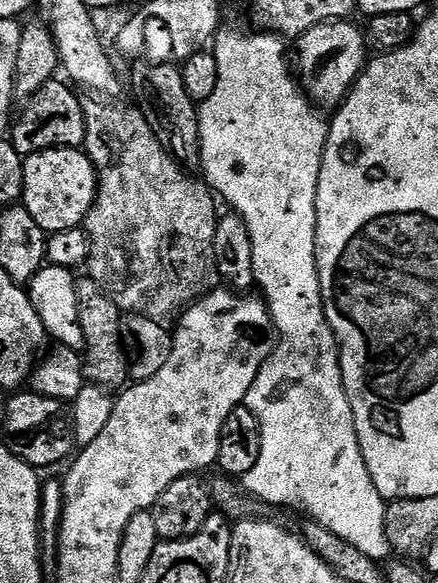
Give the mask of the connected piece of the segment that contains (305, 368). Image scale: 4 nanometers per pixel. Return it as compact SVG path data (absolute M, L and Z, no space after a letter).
M219 29L213 43L212 52L216 56L216 68L220 68L220 80L216 80L216 92L208 96L206 102L201 103L198 112L198 123L200 124L200 144L202 145L201 173L204 181L211 191L219 199L227 202L229 209L244 220L248 228L248 236L252 236L252 268L254 269L254 281L257 289L264 295L265 301L270 307L270 313L276 319L276 326L279 331L286 333L286 338L290 342L279 341L266 363L260 368L252 388L248 392L244 405L256 416L260 424L260 460L256 460L256 468L252 472L241 475L240 485L251 498L259 503L267 502L270 506L295 506L298 510L303 510L317 525L324 527L328 532L340 536L340 540L348 540L352 548L360 548L364 556L375 560L389 559L392 551L390 541L386 535L386 507L387 499L382 497L382 493L372 484L372 476L368 472L368 464L364 464L364 456L360 452L360 440L356 436L356 424L352 416L352 408L348 404L346 389L342 383L342 369L338 366L338 344L330 340L327 341L326 350L314 350L310 341L318 334L318 329L324 326L324 303L322 301L322 285L318 279L318 261L314 255L314 241L316 240L316 188L320 180L320 168L322 167L322 157L326 147L326 136L328 133L327 119L322 119L316 106L303 93L299 79L292 73L292 66L286 63L286 46L277 34L269 32L253 32L249 34L246 30L226 30Z

